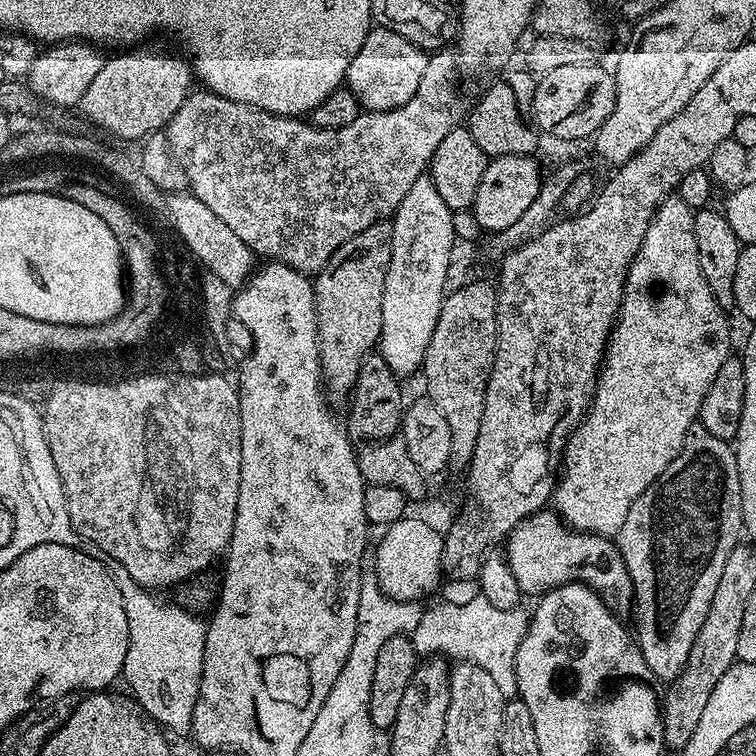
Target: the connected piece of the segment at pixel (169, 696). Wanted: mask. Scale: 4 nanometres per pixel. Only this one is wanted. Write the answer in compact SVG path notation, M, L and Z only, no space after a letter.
M139 586L123 589L126 618L128 619L128 649L123 679L128 679L131 695L145 712L165 729L187 733L192 727L194 706L198 702L206 624L195 611L179 603L159 604L155 595Z

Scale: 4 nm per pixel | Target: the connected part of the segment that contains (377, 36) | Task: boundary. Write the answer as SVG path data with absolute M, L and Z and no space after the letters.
M373 27L362 50L358 50L358 54L354 54L354 62L350 62L346 86L356 95L365 112L401 108L414 98L414 94L418 94L418 82L422 82L422 74L426 74L428 58L429 53L425 49L414 46L414 42L402 38L402 34L393 28Z

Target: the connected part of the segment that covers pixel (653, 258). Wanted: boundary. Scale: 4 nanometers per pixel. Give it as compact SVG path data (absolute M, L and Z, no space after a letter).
M669 198L656 209L654 218L646 230L646 238L642 238L642 246L628 267L628 283L624 286L624 297L620 303L620 315L616 317L616 325L608 338L608 349L604 352L604 363L600 366L600 375L596 377L596 390L592 393L592 403L585 411L584 419L568 437L568 446L562 457L562 471L554 489L554 508L561 520L571 529L579 532L592 532L609 538L619 533L622 522L626 522L626 514L630 514L630 506L656 479L678 458L682 446L686 442L686 434L693 424L697 423L702 406L702 398L706 398L706 390L710 390L710 382L718 374L722 362L730 355L728 348L728 316L726 309L716 301L710 286L706 286L706 278L702 274L702 262L698 262L698 241L694 238L694 210L686 206L678 198Z

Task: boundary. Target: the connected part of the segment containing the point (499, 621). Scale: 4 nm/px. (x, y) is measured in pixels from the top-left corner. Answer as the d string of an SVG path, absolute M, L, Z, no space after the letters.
M474 594L470 600L462 603L444 602L436 604L432 608L426 608L416 626L410 634L412 645L414 645L417 655L428 658L433 655L444 655L451 659L481 666L490 674L490 678L497 683L498 690L501 691L505 700L515 699L519 692L517 690L517 654L518 647L522 644L528 629L529 613L522 608L501 610L498 606L493 606L485 596Z

